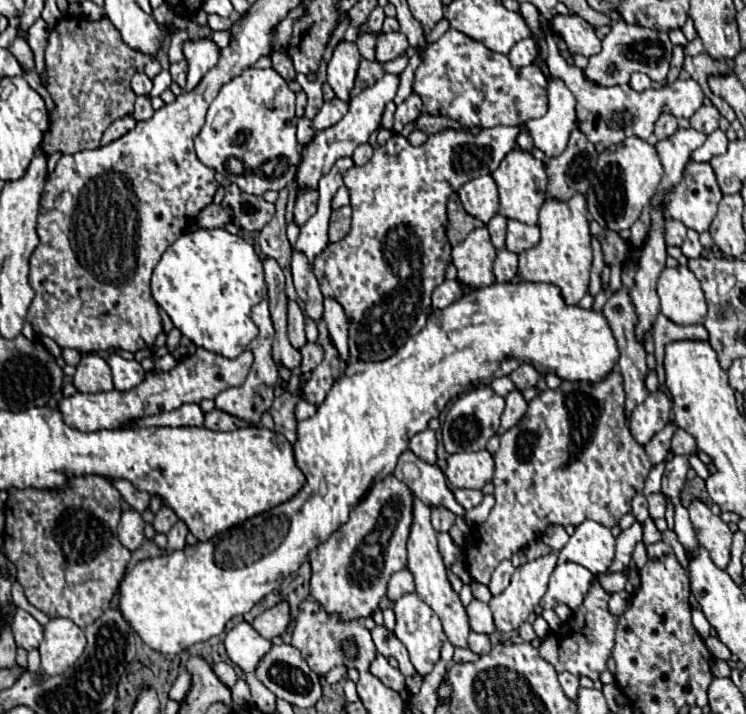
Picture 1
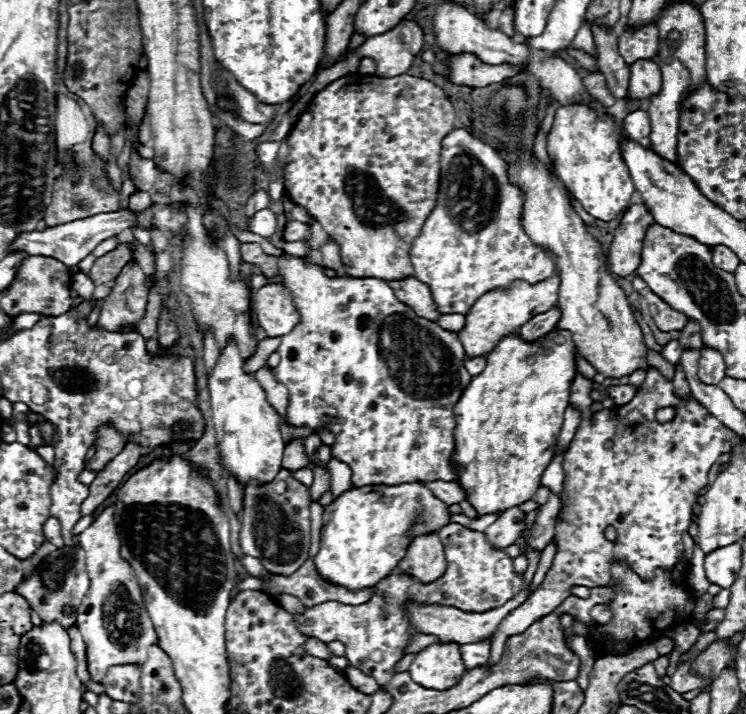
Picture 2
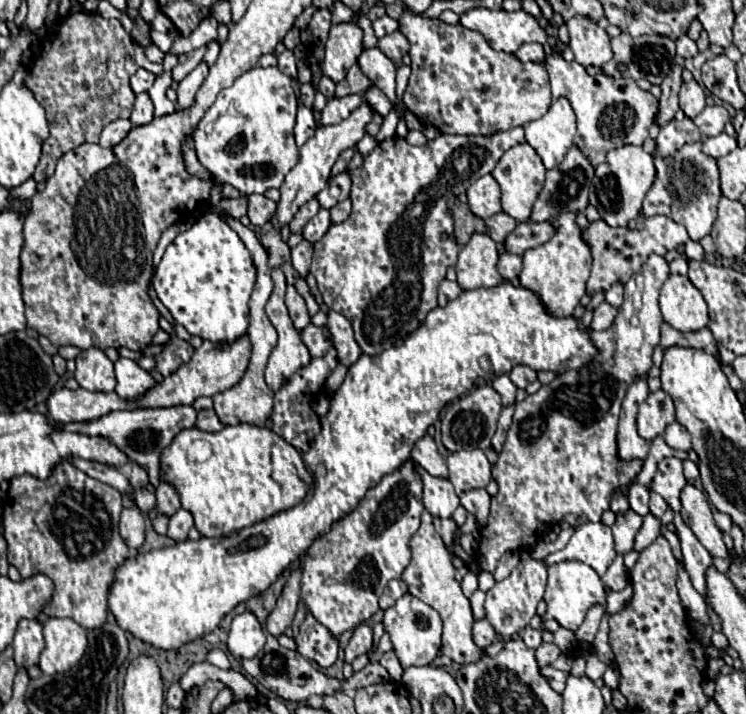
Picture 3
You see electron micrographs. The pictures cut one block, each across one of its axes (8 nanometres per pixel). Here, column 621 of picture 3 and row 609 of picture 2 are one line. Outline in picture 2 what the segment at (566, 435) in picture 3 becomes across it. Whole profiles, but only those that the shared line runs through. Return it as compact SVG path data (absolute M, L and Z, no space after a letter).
M448 524L440 530L440 542L444 546L448 568L438 580L422 584L410 574L390 574L376 584L376 594L364 604L352 606L330 600L306 608L304 614L294 616L300 632L322 642L340 640L346 646L348 662L366 676L372 676L378 686L388 692L388 682L396 674L394 666L406 656L406 648L410 646L412 638L420 634L406 612L406 602L454 606L464 612L484 612L500 608L526 586L524 574L514 572L512 558L506 554L506 550L490 548L482 532L464 528L460 524Z

